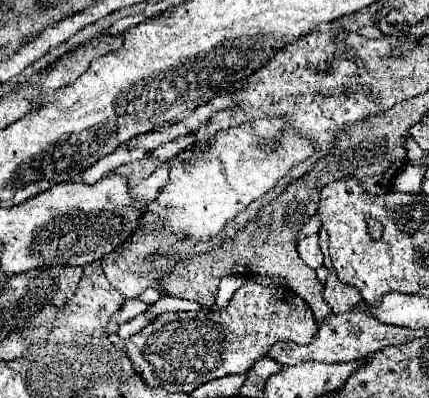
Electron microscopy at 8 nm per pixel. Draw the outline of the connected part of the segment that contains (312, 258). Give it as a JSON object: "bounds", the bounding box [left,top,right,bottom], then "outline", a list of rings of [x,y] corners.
{"bounds":[297,235,323,269],"outline":[[[311,235],[311,237],[303,239],[297,245],[297,251],[299,251],[299,257],[305,261],[305,265],[309,265],[313,269],[323,265],[323,253],[319,249],[319,237],[317,235]]]}

